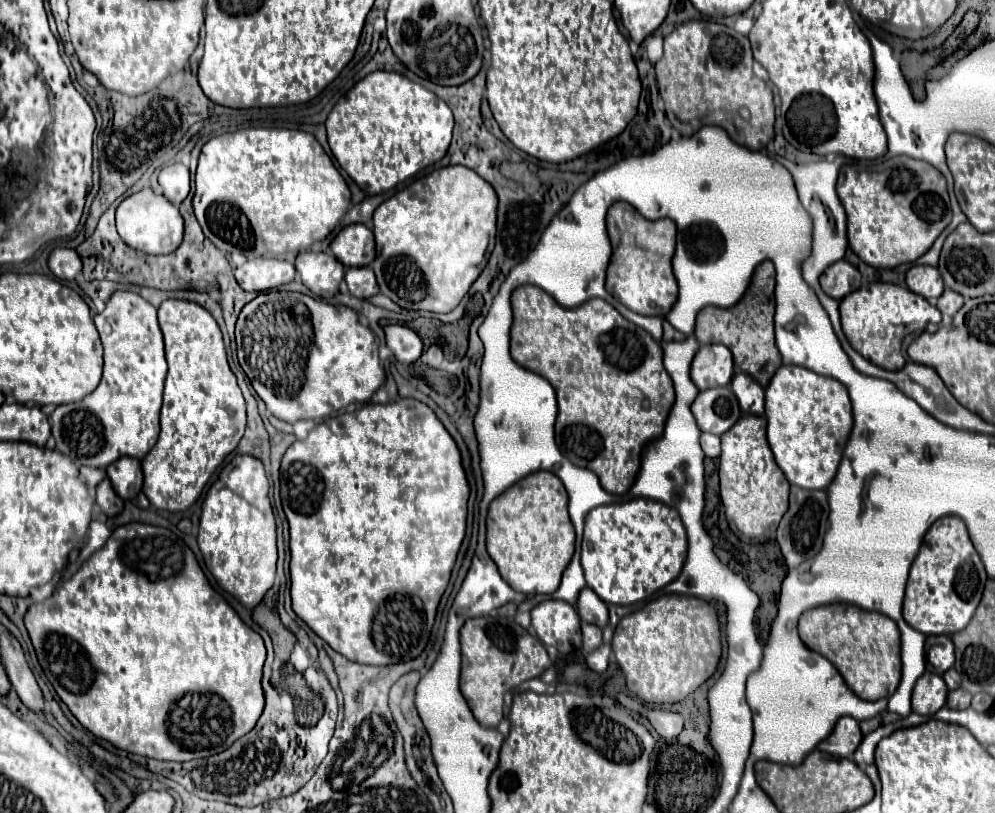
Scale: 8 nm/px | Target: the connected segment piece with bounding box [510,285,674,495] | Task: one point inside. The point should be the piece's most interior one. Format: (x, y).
(613, 392)

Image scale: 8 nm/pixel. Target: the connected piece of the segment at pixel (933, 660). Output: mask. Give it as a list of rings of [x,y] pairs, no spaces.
[[[948,635],[926,637],[926,657],[936,675],[942,675],[954,665],[954,645]]]

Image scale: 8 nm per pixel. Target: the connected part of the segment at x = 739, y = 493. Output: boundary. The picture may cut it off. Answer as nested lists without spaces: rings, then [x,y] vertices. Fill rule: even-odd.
[[[744,415],[740,417],[730,431],[722,437],[722,453],[720,453],[720,497],[724,503],[726,521],[736,527],[746,537],[758,537],[770,527],[778,523],[788,509],[788,489],[784,473],[774,461],[774,455],[766,441],[766,419],[762,415]]]

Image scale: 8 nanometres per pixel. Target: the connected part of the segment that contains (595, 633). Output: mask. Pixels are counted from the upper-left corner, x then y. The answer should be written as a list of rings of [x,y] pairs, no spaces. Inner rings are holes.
[[[582,623],[582,651],[594,651],[602,643],[602,631],[600,627],[592,623]]]

